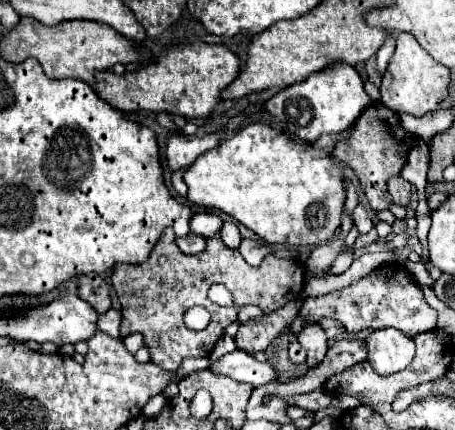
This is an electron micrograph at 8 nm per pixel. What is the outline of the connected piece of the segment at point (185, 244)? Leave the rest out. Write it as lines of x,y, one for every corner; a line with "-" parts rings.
189,233
187,237
177,237
177,245
183,253
189,253
189,255
195,255
195,253
201,253
205,249
205,239
201,237
195,237
193,233

